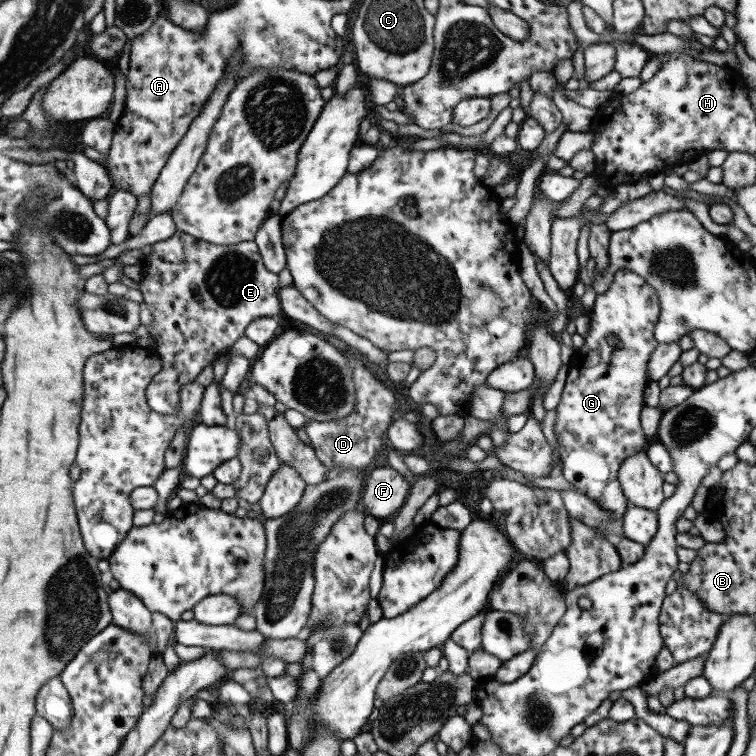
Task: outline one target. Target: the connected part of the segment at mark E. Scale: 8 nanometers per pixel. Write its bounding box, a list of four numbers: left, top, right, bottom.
[138,230,280,414]

